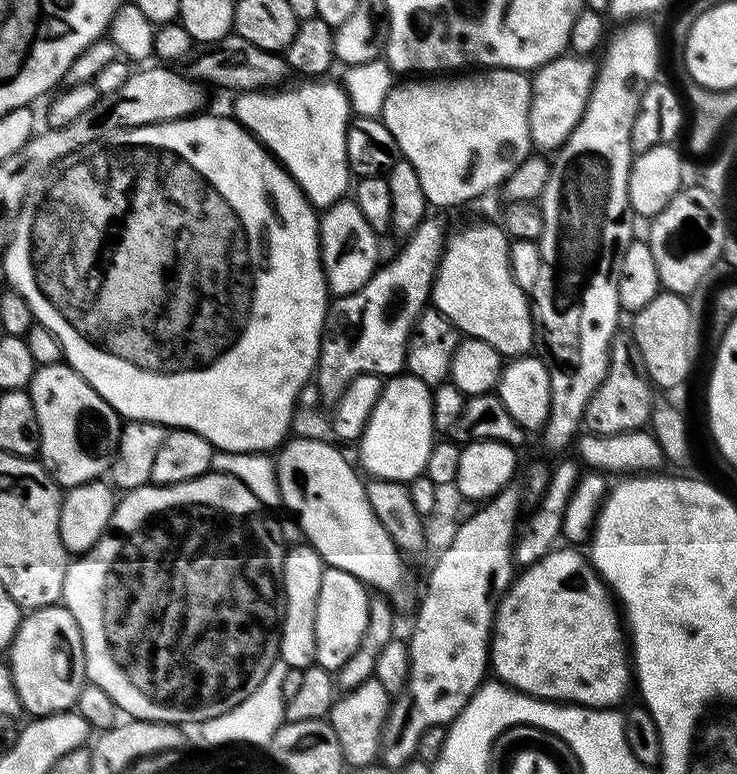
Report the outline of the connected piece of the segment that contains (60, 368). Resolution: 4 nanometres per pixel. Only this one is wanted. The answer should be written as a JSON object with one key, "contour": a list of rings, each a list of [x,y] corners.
{"contour":[[[58,362],[37,367],[28,393],[38,418],[38,458],[55,483],[67,490],[105,473],[114,437],[119,435],[120,417],[72,367]]]}

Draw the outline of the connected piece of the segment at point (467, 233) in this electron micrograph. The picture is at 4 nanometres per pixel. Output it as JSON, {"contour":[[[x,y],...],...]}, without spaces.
{"contour":[[[499,223],[468,224],[465,228],[458,229],[452,237],[449,235],[435,270],[430,304],[465,337],[494,346],[494,350],[498,350],[501,357],[515,358],[529,355],[533,351],[536,325],[532,323],[534,309],[529,293],[524,292],[518,282],[514,282],[514,274],[510,270],[509,243],[510,237]]]}

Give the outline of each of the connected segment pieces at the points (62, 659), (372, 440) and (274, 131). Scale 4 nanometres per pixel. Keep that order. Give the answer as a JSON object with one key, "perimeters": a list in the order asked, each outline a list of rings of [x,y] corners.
{"perimeters":[[[[63,603],[33,608],[21,619],[6,653],[13,686],[21,709],[29,717],[53,716],[75,709],[76,699],[84,689],[84,647],[78,622]]],[[[399,374],[387,377],[383,381],[380,389],[378,402],[374,402],[374,410],[364,427],[364,433],[360,435],[358,447],[360,447],[360,464],[369,477],[377,480],[394,480],[401,482],[411,482],[417,476],[425,475],[428,467],[428,459],[434,447],[434,439],[437,435],[434,426],[434,414],[432,413],[433,389],[426,382],[407,374]]],[[[312,78],[293,88],[240,92],[234,111],[234,119],[275,156],[292,175],[292,181],[304,191],[308,203],[317,210],[345,199],[347,192],[344,191],[350,181],[346,158],[346,130],[350,119],[348,95],[339,83],[327,84],[326,81]]]]}

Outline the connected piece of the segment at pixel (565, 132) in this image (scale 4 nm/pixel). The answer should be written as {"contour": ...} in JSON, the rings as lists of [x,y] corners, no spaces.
{"contour":[[[565,54],[555,56],[541,68],[535,69],[531,77],[532,97],[528,115],[533,149],[544,154],[555,153],[564,145],[574,126],[578,126],[598,71],[597,65],[590,61],[587,55]]]}

